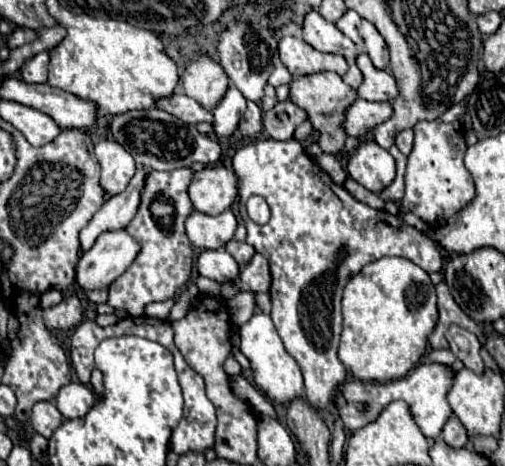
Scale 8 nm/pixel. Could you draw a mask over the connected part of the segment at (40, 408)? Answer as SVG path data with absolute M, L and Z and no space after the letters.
M39 401L39 403L33 405L31 427L39 435L43 435L45 439L49 439L53 435L53 431L61 425L61 421L63 421L63 415L55 407L55 403L51 403L51 401Z

